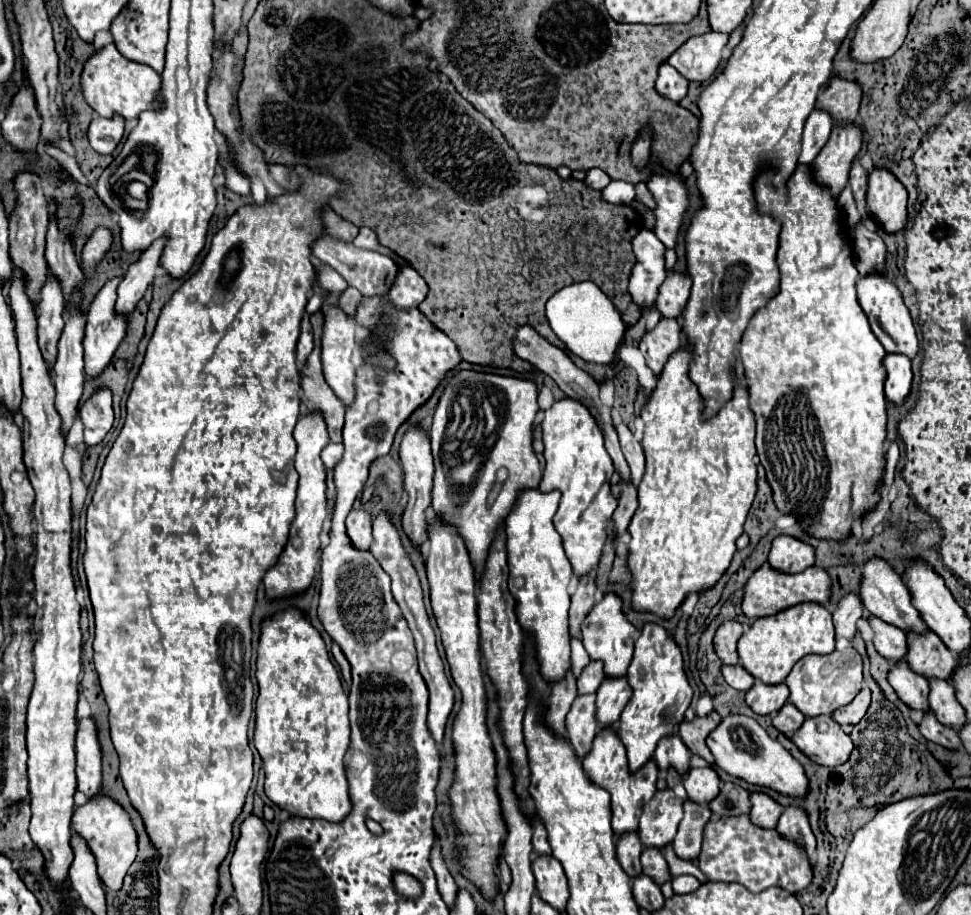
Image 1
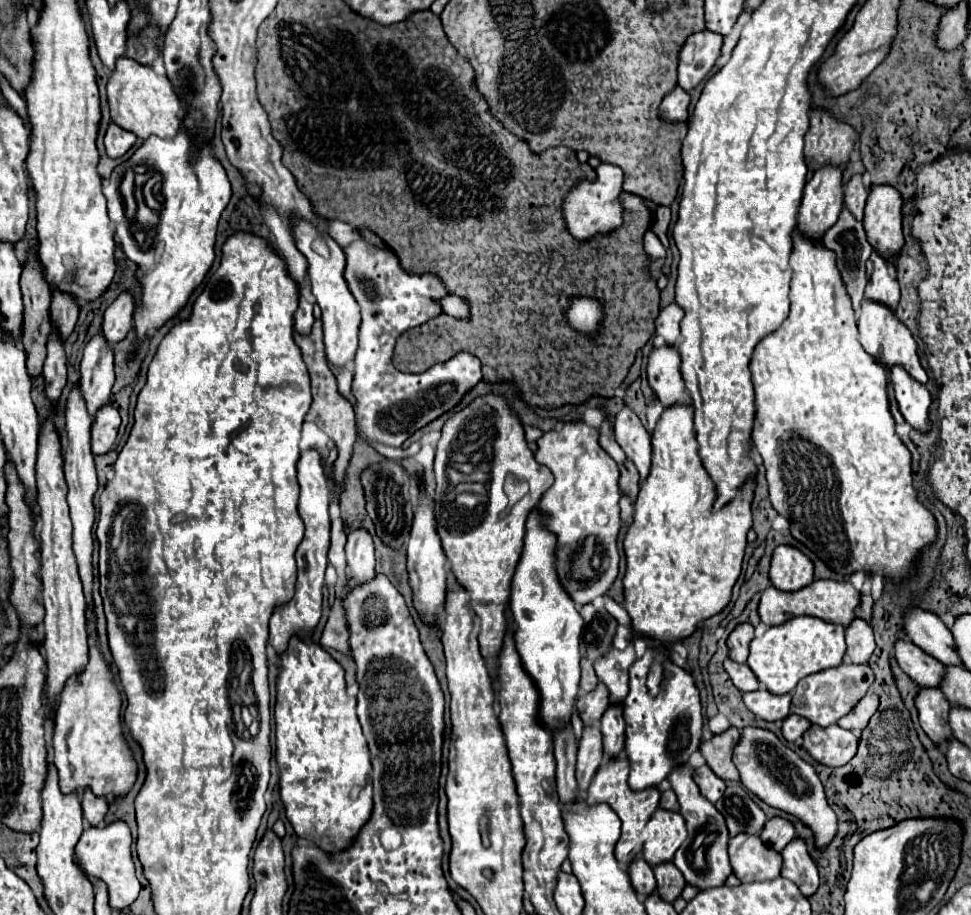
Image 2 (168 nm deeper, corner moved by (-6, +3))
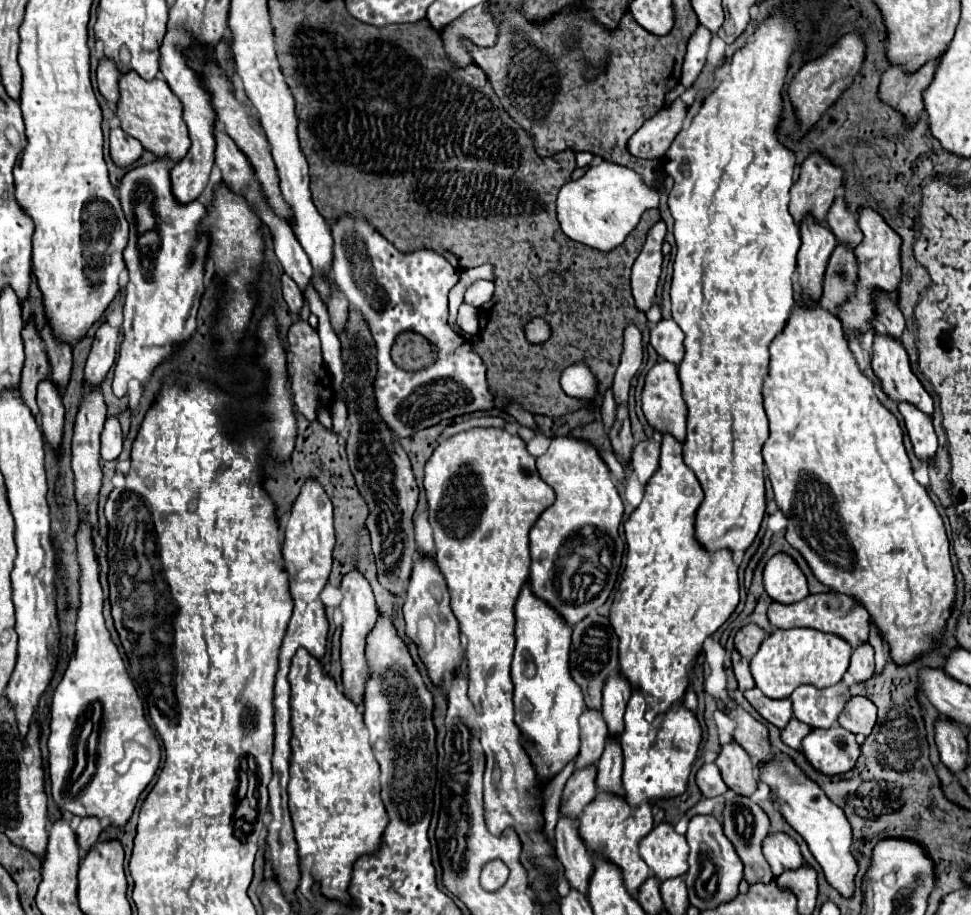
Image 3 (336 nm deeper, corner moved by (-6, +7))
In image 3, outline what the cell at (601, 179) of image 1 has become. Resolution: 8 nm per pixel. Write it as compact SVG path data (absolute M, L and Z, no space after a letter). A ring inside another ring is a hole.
M606 160L590 166L580 180L564 184L558 194L558 220L562 232L574 242L602 252L620 246L638 226L642 214L650 208L658 208L658 192L650 188L634 170Z

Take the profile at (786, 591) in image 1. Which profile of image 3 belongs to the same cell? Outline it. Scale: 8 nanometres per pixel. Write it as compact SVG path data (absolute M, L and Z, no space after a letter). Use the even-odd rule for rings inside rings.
M826 592L826 594L810 594L804 600L784 606L778 602L772 602L768 608L768 618L774 628L814 628L826 634L836 634L844 638L852 648L860 646L862 642L868 642L870 634L870 616L868 612L858 606L850 596L836 594L836 592Z

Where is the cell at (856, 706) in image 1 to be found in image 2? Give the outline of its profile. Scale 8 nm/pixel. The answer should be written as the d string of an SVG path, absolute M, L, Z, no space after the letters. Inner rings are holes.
M866 694L846 716L838 720L840 728L846 730L864 730L870 716L878 710L878 696L876 694Z

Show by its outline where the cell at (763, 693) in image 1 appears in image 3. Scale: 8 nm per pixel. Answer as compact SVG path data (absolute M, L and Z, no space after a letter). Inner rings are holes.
M758 688L746 690L744 696L756 708L756 712L764 720L768 720L770 724L778 726L780 730L792 720L792 704L790 704L790 700L772 700L772 698L766 698Z

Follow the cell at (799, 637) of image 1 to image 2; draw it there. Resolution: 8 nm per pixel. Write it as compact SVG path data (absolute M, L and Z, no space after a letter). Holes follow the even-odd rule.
M798 616L786 620L780 626L772 626L766 630L764 636L754 638L750 642L750 656L748 666L760 680L760 684L770 690L772 694L786 694L792 692L804 676L838 666L844 658L846 644L844 644L844 628L834 622L822 622L822 618Z

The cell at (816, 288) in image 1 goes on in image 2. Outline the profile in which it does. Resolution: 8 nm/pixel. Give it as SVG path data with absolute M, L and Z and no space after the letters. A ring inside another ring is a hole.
M798 228L792 232L792 254L790 254L790 266L794 270L792 286L790 286L790 314L782 322L782 326L774 332L770 332L766 338L758 342L754 348L752 360L750 360L750 372L756 392L756 416L754 416L754 428L752 428L752 444L760 452L766 468L766 478L770 484L770 502L774 510L790 520L790 532L796 540L806 544L812 552L816 552L830 568L834 568L840 574L852 574L856 570L870 570L880 572L882 576L890 576L894 580L900 580L912 570L912 562L918 554L918 550L926 544L930 544L936 536L936 520L934 516L916 502L916 490L912 488L912 470L910 470L910 452L902 444L902 440L894 432L894 418L890 414L888 404L888 374L890 368L880 366L880 362L874 362L866 350L862 350L862 344L858 342L858 318L852 308L850 296L846 292L846 282L842 282L842 274L836 264L836 254L824 246L822 240L806 238Z

